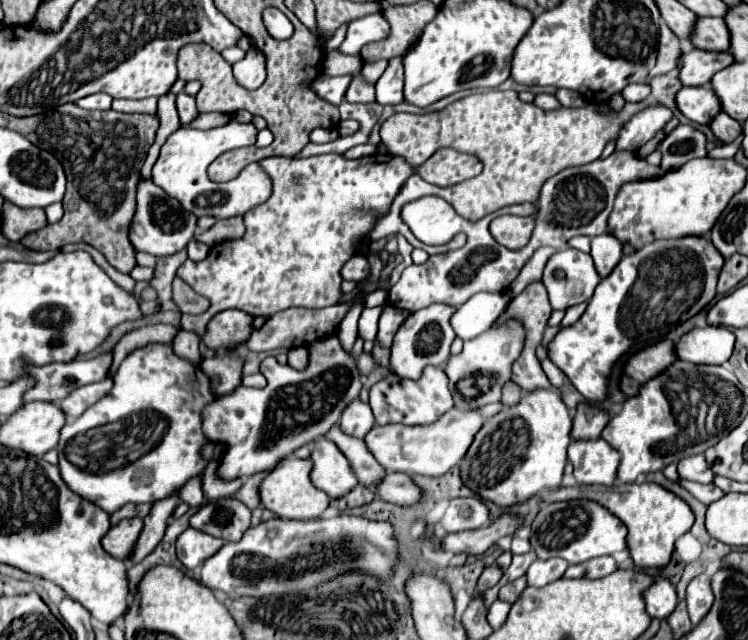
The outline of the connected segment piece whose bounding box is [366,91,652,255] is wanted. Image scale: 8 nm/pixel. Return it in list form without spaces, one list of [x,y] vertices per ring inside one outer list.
[[[486,91],[468,95],[442,111],[412,115],[412,113],[394,113],[380,127],[380,137],[392,155],[404,157],[413,167],[418,167],[430,158],[440,147],[452,147],[456,151],[476,155],[484,171],[468,181],[452,185],[448,189],[424,183],[418,174],[412,175],[402,191],[392,201],[388,213],[376,219],[372,231],[366,235],[370,241],[378,241],[390,235],[404,235],[412,247],[420,247],[429,255],[442,254],[463,247],[466,243],[464,234],[456,235],[449,243],[430,246],[418,241],[406,223],[400,219],[400,209],[410,199],[424,195],[438,195],[446,199],[458,215],[464,219],[480,219],[482,215],[494,213],[506,205],[516,203],[538,203],[542,185],[556,173],[596,161],[608,141],[616,141],[622,125],[636,115],[638,111],[652,105],[652,99],[640,103],[626,103],[622,111],[600,113],[598,105],[586,105],[580,109],[558,107],[554,111],[544,111],[534,103],[524,103],[518,99],[516,91]]]

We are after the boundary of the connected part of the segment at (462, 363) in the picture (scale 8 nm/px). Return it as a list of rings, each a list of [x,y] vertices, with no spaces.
[[[506,319],[502,325],[488,329],[486,333],[478,335],[476,339],[464,341],[462,353],[450,357],[450,361],[448,361],[446,369],[444,369],[446,375],[448,375],[448,379],[450,379],[450,391],[454,393],[458,407],[468,405],[468,401],[466,401],[466,399],[458,393],[458,389],[456,389],[456,383],[458,383],[460,379],[464,379],[464,377],[468,377],[468,375],[474,375],[474,373],[480,373],[480,375],[492,375],[492,373],[496,373],[496,375],[498,375],[498,377],[496,377],[496,383],[500,383],[500,385],[504,385],[504,383],[510,379],[510,375],[512,375],[510,369],[512,369],[512,363],[514,363],[514,361],[520,357],[520,353],[522,353],[524,337],[526,337],[524,325],[518,323],[518,319]]]

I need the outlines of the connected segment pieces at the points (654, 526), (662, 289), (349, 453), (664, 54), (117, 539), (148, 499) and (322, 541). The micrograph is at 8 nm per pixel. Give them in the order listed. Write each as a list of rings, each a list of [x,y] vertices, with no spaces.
[[[624,483],[624,485],[574,485],[574,487],[558,487],[542,497],[546,503],[550,501],[570,501],[570,499],[594,499],[606,509],[614,511],[618,519],[628,527],[628,549],[630,555],[640,569],[662,569],[674,551],[674,543],[680,535],[690,531],[694,523],[694,513],[690,505],[664,489],[658,483]]]
[[[708,237],[658,239],[634,249],[598,283],[580,321],[554,337],[550,343],[550,359],[588,401],[602,401],[606,397],[610,367],[630,351],[644,331],[648,331],[652,343],[664,339],[670,327],[694,317],[714,299],[722,263],[724,257]]]
[[[334,425],[324,437],[334,441],[338,445],[338,449],[344,453],[344,457],[348,459],[360,485],[368,487],[368,483],[378,483],[378,479],[382,479],[382,475],[384,475],[382,465],[374,459],[374,455],[370,455],[370,451],[366,451],[366,445],[362,443],[362,439],[342,433],[342,429],[338,425]]]
[[[660,25],[660,47],[658,47],[658,59],[656,67],[650,71],[650,79],[654,75],[668,73],[672,69],[678,69],[678,55],[680,55],[680,39],[666,27]]]
[[[140,517],[122,519],[122,523],[110,527],[110,531],[102,537],[102,547],[112,557],[126,559],[132,553],[140,531],[142,531],[142,519]]]
[[[148,343],[124,357],[112,375],[112,381],[114,387],[106,397],[62,427],[60,443],[56,447],[60,455],[60,475],[72,491],[108,513],[118,511],[126,503],[154,503],[166,499],[186,481],[200,477],[204,472],[202,491],[206,499],[218,499],[238,491],[240,479],[220,479],[216,475],[219,461],[208,461],[202,455],[202,447],[210,441],[202,431],[202,409],[214,401],[216,395],[210,387],[210,377],[200,369],[200,363],[178,357],[172,351],[172,343]]]
[[[338,515],[324,521],[286,521],[286,519],[268,519],[258,527],[250,527],[244,537],[236,543],[224,543],[220,551],[208,557],[200,567],[200,583],[212,591],[224,591],[228,595],[284,595],[290,591],[306,591],[316,587],[320,581],[332,579],[348,569],[360,569],[378,579],[388,579],[396,563],[396,539],[390,523],[370,521],[364,517]]]

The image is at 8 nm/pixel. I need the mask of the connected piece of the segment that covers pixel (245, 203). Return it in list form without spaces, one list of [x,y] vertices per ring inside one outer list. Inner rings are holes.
[[[230,117],[230,121],[222,127],[214,127],[208,131],[198,131],[198,129],[178,129],[168,137],[168,141],[162,145],[160,157],[154,163],[152,177],[154,181],[174,199],[180,201],[180,205],[194,213],[196,217],[202,215],[212,215],[220,219],[244,215],[252,207],[264,203],[270,197],[272,183],[270,177],[258,167],[258,163],[246,167],[234,181],[230,183],[212,183],[208,179],[208,165],[222,153],[238,149],[238,147],[248,147],[256,143],[256,127],[252,123],[240,123]]]

